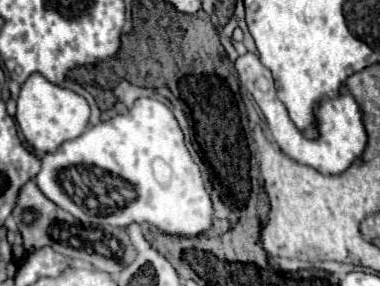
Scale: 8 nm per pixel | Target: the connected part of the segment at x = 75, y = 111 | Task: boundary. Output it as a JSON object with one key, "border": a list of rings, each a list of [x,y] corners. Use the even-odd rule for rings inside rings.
{"border":[[[33,73],[21,85],[16,105],[16,124],[27,143],[37,151],[55,151],[61,143],[75,139],[87,129],[89,103],[75,91],[47,81],[41,73]]]}

